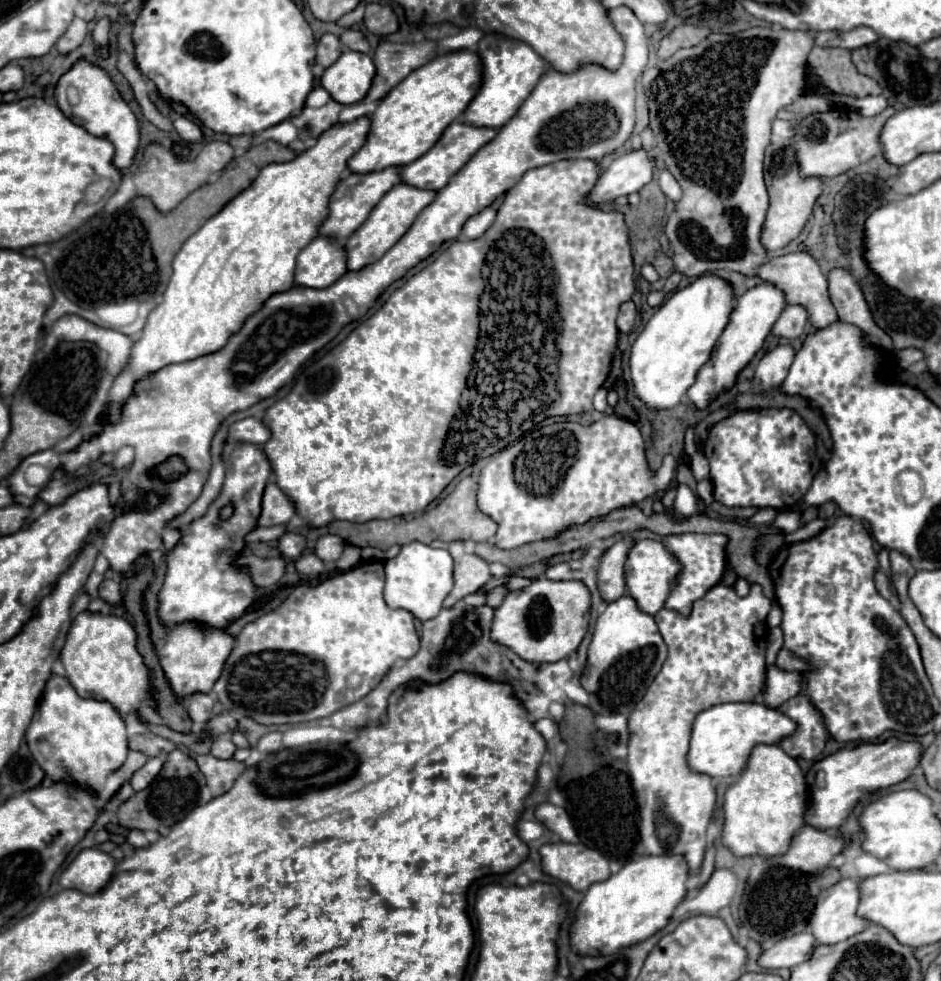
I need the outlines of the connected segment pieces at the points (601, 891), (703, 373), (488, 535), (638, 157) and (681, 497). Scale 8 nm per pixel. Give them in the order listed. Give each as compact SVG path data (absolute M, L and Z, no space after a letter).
M641 855L637 861L627 863L619 873L611 875L607 881L591 885L587 889L585 899L577 909L577 921L571 929L571 945L575 953L595 955L595 953L615 953L621 947L635 945L657 931L665 929L673 917L673 911L687 897L687 879L689 865L683 855Z
M761 283L755 285L753 289L749 289L745 295L739 297L733 313L731 313L731 321L727 325L727 329L721 333L711 359L703 365L703 369L699 369L695 385L687 391L689 401L697 407L697 409L705 409L709 405L709 401L719 395L723 389L729 389L735 379L737 373L755 357L755 353L763 347L765 337L771 333L775 321L779 319L779 315L783 313L783 309L787 307L785 301L785 293L771 285L771 283Z
M465 477L457 483L453 495L447 495L435 509L427 511L427 515L423 517L415 517L415 519L403 519L403 517L393 517L387 521L375 519L375 521L367 521L367 523L349 523L349 521L333 521L329 525L329 533L339 535L343 541L347 541L349 545L357 545L357 547L377 547L387 551L391 545L407 545L411 541L421 541L425 545L431 545L435 539L441 541L489 541L495 537L497 525L495 521L491 521L487 515L483 515L477 509L475 503L475 493L477 493L477 483L473 477Z
M645 147L629 151L617 157L605 169L597 185L591 189L589 201L593 205L599 205L603 201L635 193L653 179L653 169L655 169L655 159L649 157L649 151Z
M679 483L677 485L677 497L675 497L675 511L683 517L695 515L695 513L705 513L705 505L701 501L697 501L697 497L693 495L693 491Z

